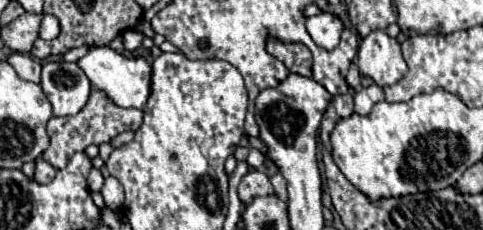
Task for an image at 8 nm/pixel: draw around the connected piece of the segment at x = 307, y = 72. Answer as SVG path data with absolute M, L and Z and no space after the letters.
M267 38L267 52L281 60L291 72L301 76L311 76L311 52L303 44L289 44L279 38Z

